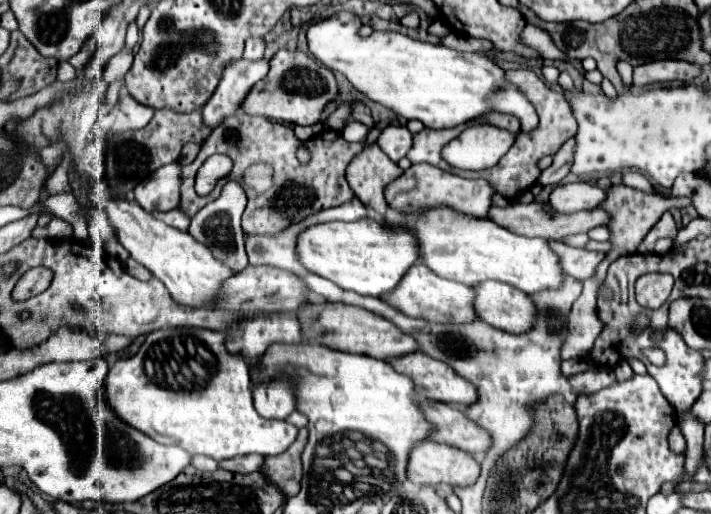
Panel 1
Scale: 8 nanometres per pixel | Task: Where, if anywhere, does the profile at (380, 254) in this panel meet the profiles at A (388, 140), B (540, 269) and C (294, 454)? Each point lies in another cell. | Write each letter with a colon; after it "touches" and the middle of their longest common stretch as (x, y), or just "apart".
A: apart
B: touches (416, 238)
C: apart

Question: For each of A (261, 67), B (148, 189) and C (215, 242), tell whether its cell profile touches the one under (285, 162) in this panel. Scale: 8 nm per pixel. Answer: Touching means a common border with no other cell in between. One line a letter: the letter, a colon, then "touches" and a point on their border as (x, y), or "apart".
A: touches (224, 117)
B: touches (180, 186)
C: touches (244, 211)

